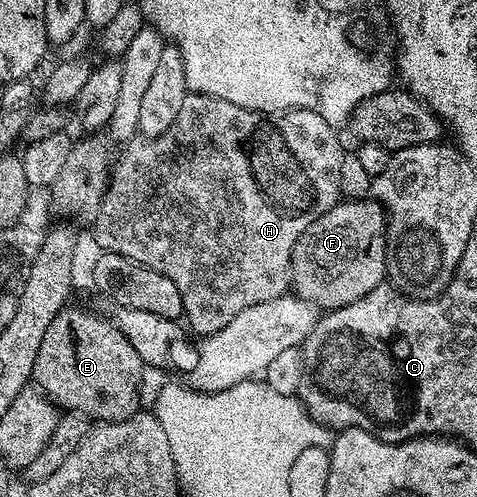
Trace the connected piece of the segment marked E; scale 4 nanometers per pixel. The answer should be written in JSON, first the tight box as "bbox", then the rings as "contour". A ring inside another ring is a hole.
{"bbox":[31,304,145,423],"contour":[[[71,304],[53,316],[45,336],[41,336],[31,376],[34,385],[60,411],[85,414],[88,419],[104,423],[120,422],[140,413],[139,385],[143,382],[143,370],[145,364],[137,356],[137,348],[125,340],[110,317],[102,318]]]}

